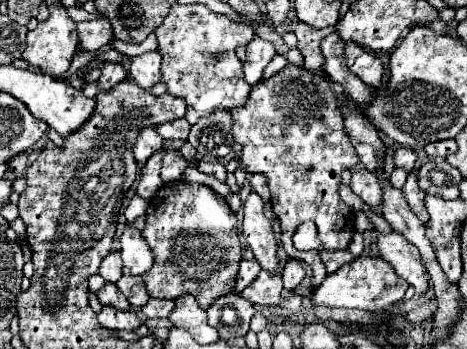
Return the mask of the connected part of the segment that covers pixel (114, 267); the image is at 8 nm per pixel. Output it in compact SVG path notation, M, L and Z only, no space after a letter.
M111 251L111 253L103 259L101 269L99 269L99 275L101 275L107 283L117 283L119 277L123 275L121 269L123 269L123 263L121 263L119 251Z

